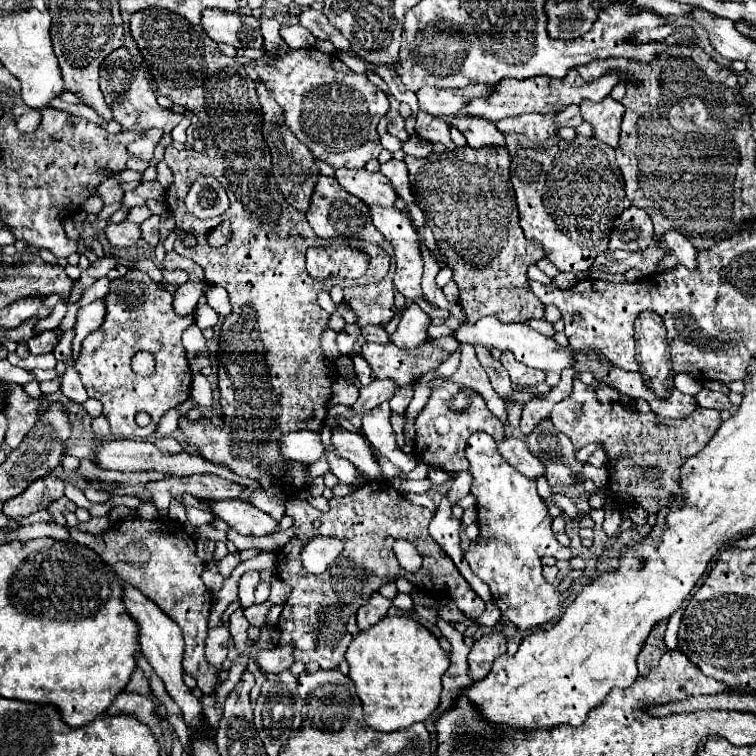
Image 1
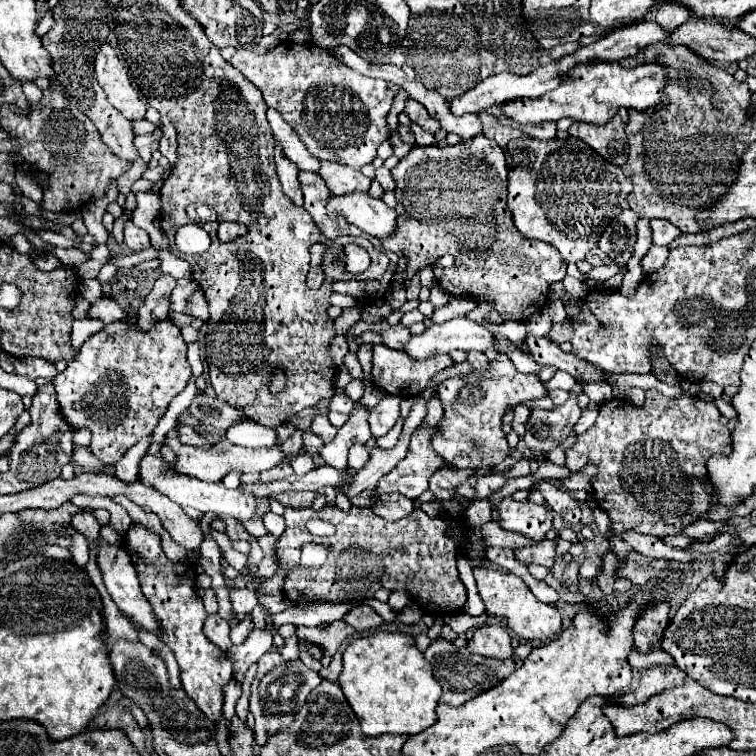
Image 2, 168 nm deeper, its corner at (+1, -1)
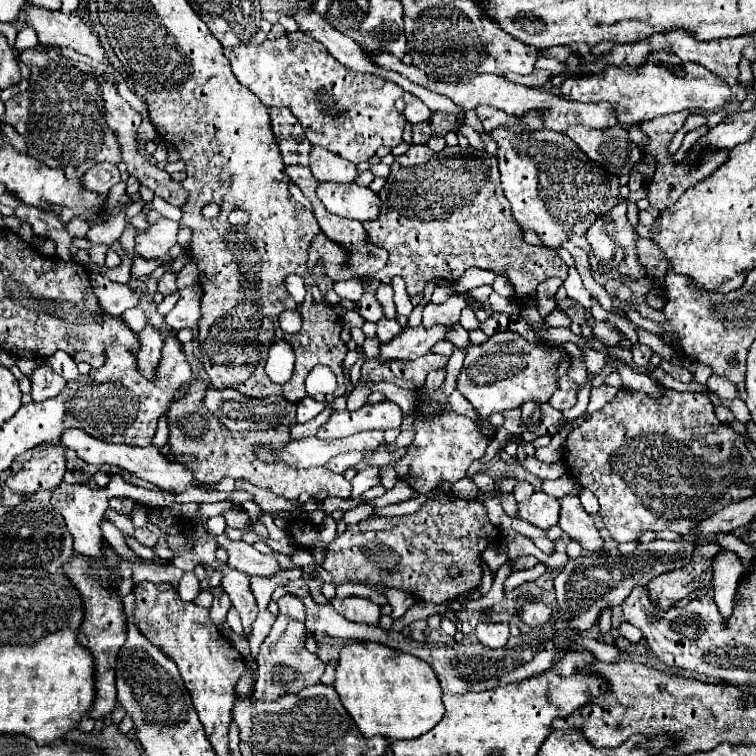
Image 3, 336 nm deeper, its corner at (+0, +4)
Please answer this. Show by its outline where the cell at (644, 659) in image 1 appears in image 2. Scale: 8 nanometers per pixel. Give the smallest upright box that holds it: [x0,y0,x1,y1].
[634,599,670,653]

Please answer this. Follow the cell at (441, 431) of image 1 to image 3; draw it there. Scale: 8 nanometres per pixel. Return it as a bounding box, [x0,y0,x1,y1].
[457,332,571,440]

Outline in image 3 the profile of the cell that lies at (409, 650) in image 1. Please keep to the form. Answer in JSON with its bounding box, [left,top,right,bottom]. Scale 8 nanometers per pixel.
[335,640,445,740]

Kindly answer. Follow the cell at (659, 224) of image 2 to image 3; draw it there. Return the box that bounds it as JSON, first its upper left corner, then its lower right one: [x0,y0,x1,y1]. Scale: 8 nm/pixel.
[637,208,659,236]

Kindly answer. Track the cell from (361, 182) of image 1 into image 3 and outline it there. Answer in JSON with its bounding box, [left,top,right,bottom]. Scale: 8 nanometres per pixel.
[309,146,357,184]

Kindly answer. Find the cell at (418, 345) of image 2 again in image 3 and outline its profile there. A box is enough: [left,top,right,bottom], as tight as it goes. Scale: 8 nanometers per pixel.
[379,324,451,360]

